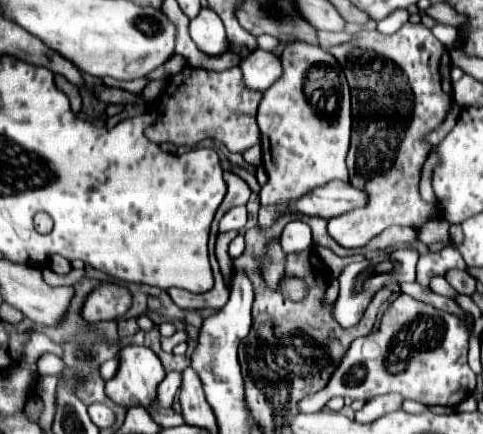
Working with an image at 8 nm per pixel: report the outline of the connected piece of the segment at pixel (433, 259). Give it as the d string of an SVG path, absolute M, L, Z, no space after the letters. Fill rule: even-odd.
M443 248L439 252L429 252L419 258L417 264L417 284L429 290L429 282L433 276L445 276L451 268L467 268L461 254L455 248Z

